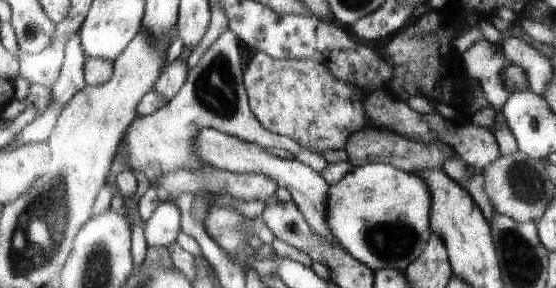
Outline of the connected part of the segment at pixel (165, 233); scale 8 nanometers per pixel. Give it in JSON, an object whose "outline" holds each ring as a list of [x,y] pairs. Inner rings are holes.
{"outline":[[[171,200],[161,202],[143,224],[149,247],[168,247],[181,231],[179,207]]]}

